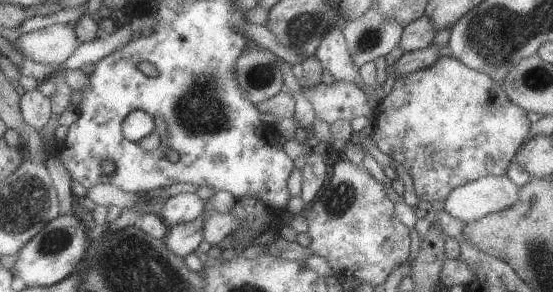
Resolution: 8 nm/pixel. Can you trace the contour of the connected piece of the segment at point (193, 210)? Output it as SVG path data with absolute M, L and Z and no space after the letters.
M178 193L166 198L158 215L170 228L193 221L203 212L204 203L196 193Z

